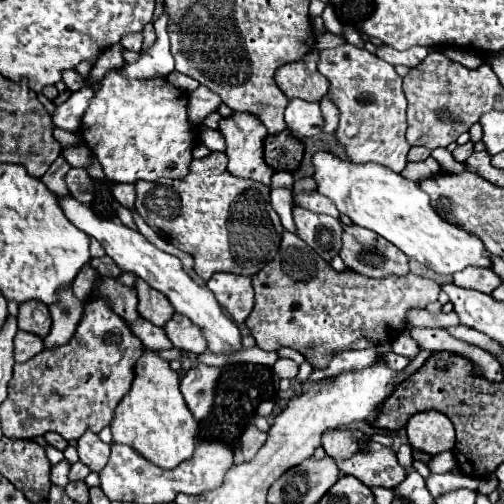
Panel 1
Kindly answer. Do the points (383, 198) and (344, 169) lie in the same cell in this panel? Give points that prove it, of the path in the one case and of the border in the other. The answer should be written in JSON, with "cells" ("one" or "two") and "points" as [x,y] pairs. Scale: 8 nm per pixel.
{"cells":"one","points":[[353,182]]}

